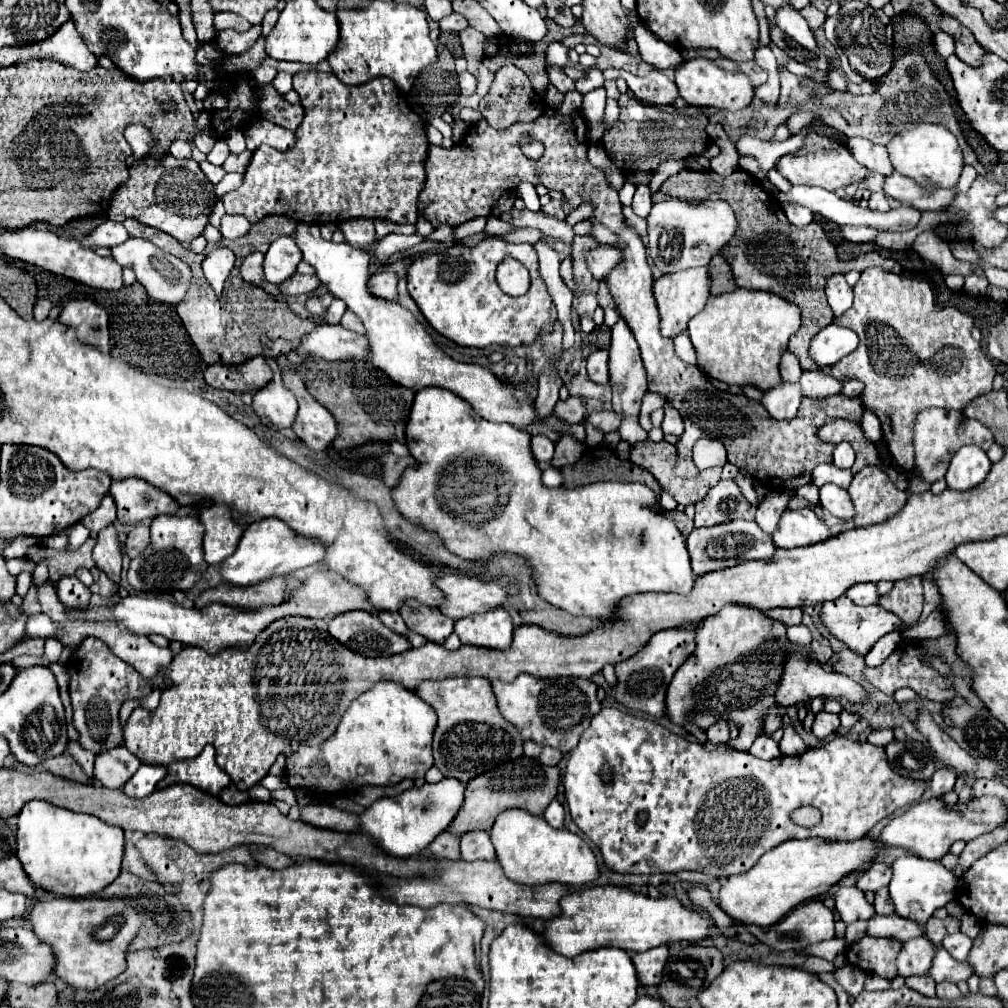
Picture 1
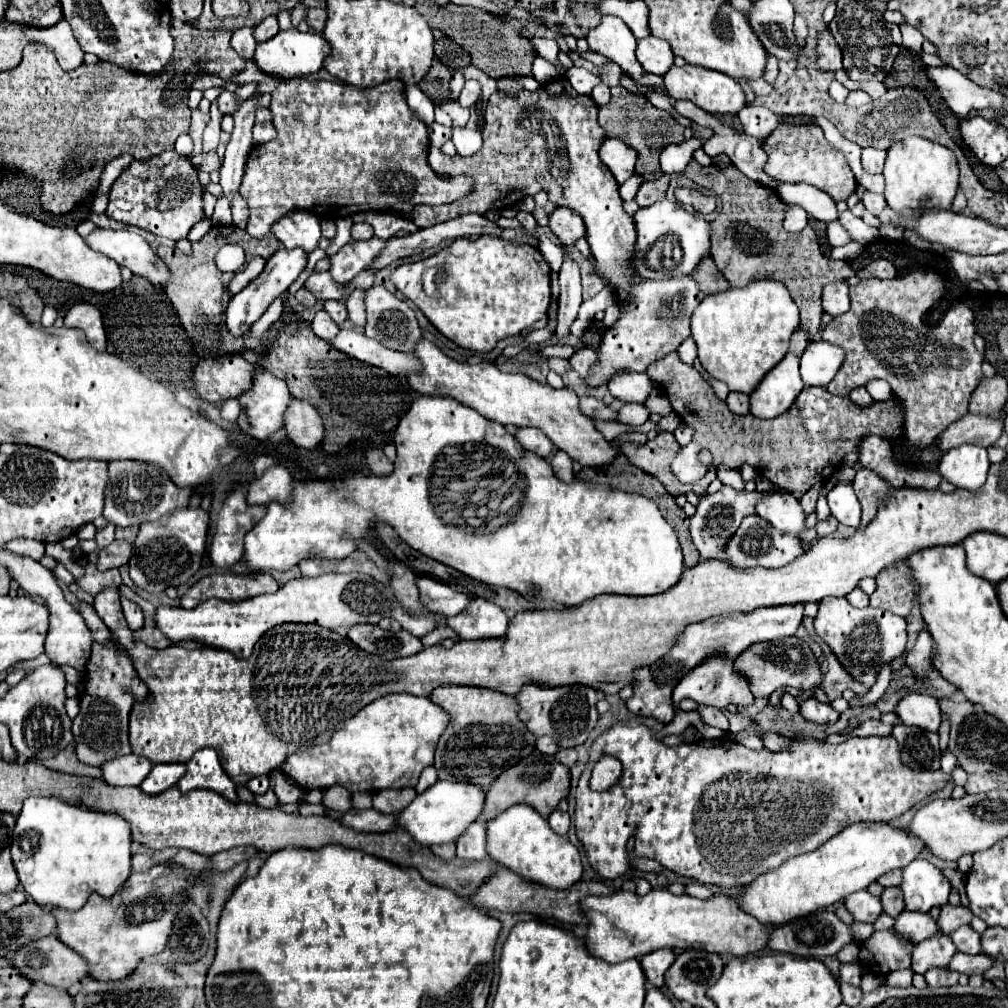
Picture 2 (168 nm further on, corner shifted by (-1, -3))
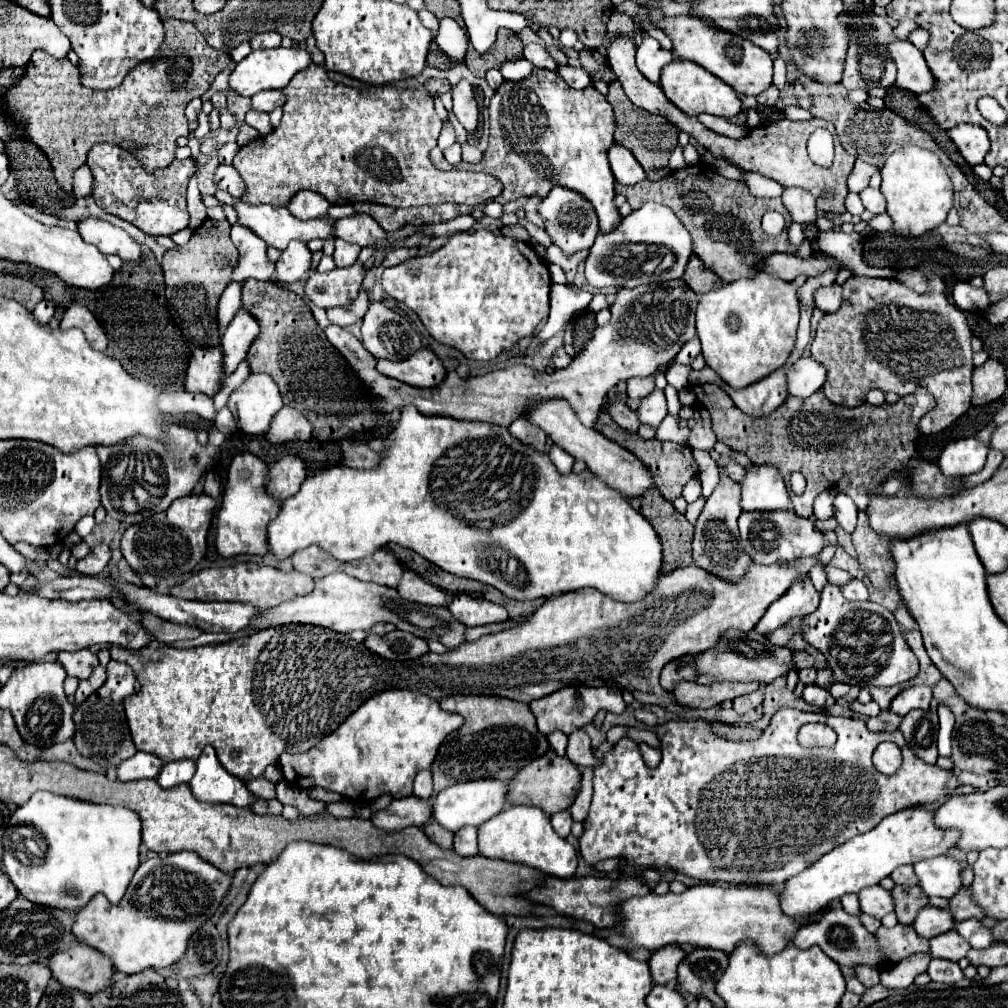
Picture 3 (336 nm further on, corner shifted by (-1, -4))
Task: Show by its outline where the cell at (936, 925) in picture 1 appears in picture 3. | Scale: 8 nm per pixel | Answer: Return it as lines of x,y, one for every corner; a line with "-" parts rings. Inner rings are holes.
961,888
951,900
949,900
949,912
955,922
963,922
969,918
981,920
985,914
975,906
975,902
969,896
969,888

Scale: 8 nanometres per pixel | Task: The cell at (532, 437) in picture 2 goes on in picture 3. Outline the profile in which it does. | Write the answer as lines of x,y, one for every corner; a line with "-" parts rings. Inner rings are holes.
519,418
515,420
511,426
509,426
509,432
511,436
515,436
521,444
527,444
531,448
535,448
537,452
543,452
545,450
545,440
547,440
547,434
533,426
531,422
527,422
525,418

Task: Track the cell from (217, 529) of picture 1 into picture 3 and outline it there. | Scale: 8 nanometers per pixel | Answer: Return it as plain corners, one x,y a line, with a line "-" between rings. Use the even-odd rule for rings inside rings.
245,452
233,458
217,516
215,548
223,558
233,558
239,554
267,554
267,524
279,514
281,502
265,492
265,478
267,464
257,456

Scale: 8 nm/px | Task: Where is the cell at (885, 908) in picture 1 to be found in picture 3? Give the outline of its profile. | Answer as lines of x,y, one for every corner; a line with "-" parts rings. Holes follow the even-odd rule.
895,886
891,890
893,900
895,900
895,914
899,924
911,924
921,908
929,904
927,896
917,886

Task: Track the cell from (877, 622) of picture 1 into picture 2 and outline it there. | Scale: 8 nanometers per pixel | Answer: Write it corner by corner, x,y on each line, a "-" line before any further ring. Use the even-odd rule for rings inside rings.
845,597
821,599
819,613
815,617
815,633
831,647
835,657
841,661
843,669
867,689
875,685
877,681
875,677
881,671
881,667
901,657
907,645
907,631
903,617
873,607
855,609

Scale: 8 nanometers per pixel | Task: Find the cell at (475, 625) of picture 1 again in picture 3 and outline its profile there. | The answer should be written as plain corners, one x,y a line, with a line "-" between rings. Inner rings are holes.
455,594
447,608
467,628
509,620
507,610
503,606
481,600
481,598
471,598
469,594

